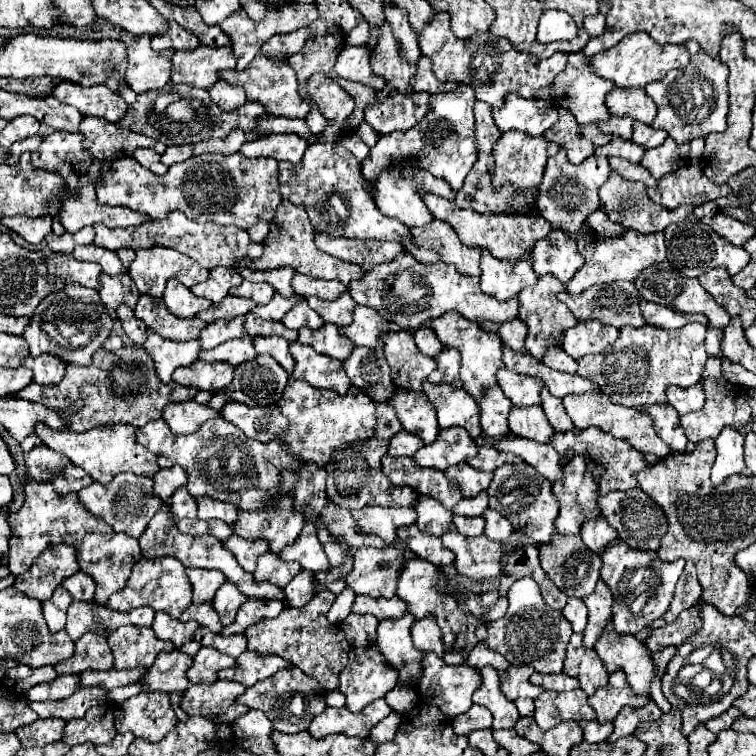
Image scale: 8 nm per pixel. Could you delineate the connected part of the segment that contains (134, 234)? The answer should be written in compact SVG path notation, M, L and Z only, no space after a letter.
M174 211L168 215L168 219L164 221L150 221L144 223L140 227L132 227L132 229L108 229L104 225L94 225L96 231L96 239L94 245L118 251L122 247L126 249L148 249L154 245L162 245L162 247L172 247L188 257L192 257L198 265L206 267L206 269L214 269L214 267L232 267L236 261L246 257L248 251L248 233L240 227L234 225L216 225L216 223L196 223L190 221L188 217L184 217L184 213Z

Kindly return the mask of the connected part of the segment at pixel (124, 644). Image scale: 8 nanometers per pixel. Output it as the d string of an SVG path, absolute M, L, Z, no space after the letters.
M124 625L108 637L110 649L114 653L116 669L134 669L134 667L152 667L160 651L172 651L174 643L156 639L150 627L132 627Z

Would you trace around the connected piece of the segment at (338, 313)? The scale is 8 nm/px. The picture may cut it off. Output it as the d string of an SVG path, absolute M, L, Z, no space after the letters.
M346 291L346 295L340 295L340 299L336 299L336 301L324 301L324 299L316 299L316 297L308 297L306 301L326 323L334 323L338 327L352 323L352 309L356 303L348 291Z

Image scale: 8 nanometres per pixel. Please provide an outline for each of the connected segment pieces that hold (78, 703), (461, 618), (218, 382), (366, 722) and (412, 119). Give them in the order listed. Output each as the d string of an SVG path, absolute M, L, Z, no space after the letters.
M84 687L84 689L76 691L68 699L30 703L30 707L42 719L46 719L46 717L62 717L62 719L70 721L70 719L76 719L76 717L84 717L86 711L90 707L94 707L96 703L108 703L108 691L104 691L100 687Z
M404 557L408 563L400 573L400 581L398 581L398 597L404 599L408 603L408 611L416 617L416 619L424 619L424 617L434 617L438 627L442 629L442 639L444 639L444 649L446 653L458 653L466 647L466 629L468 629L468 621L466 621L466 613L458 607L458 603L450 597L450 595L440 595L436 591L436 583L440 577L440 571L436 569L436 565L414 557Z
M196 361L188 367L176 369L172 375L172 381L216 393L216 391L222 391L224 387L228 387L228 383L232 381L232 373L234 373L234 367L230 363Z
M376 699L376 703L364 707L360 715L352 715L346 707L342 709L326 707L326 711L312 721L308 733L316 739L324 739L326 735L332 733L344 733L348 737L368 737L370 729L376 723L380 723L390 711L392 709L384 699Z
M384 87L378 105L366 109L366 121L380 135L386 135L392 131L412 129L428 111L430 111L430 95L424 95L424 91L414 91L412 95L400 95L392 87Z

